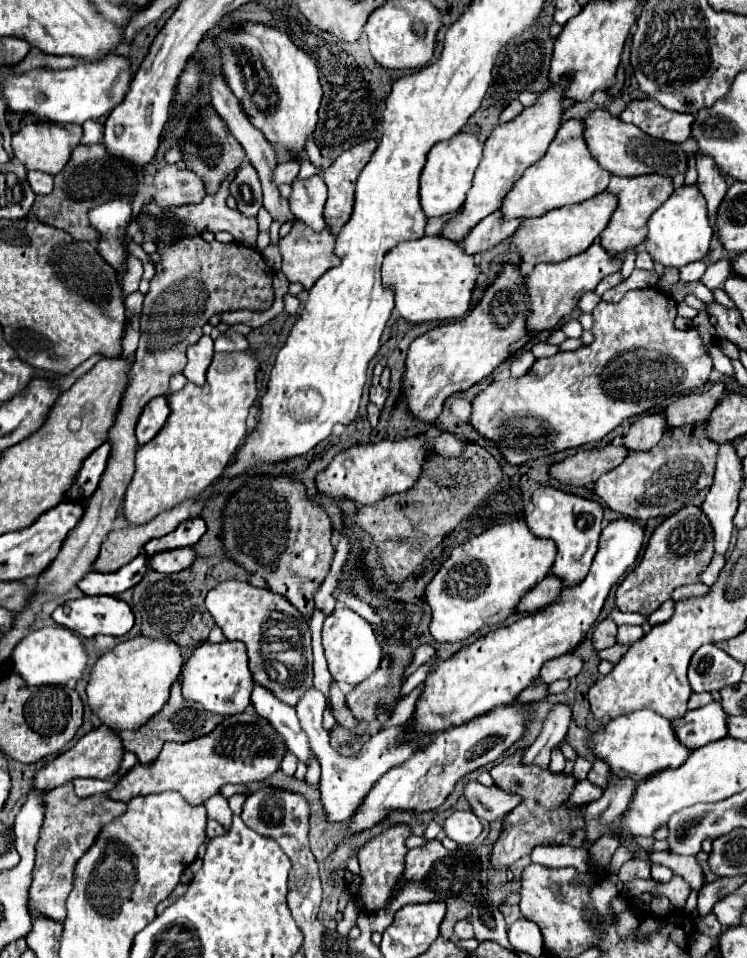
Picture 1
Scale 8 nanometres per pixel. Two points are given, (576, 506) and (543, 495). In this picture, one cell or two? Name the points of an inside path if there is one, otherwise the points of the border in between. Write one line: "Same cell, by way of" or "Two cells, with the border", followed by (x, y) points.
Same cell, by way of (578, 502), (556, 495)

